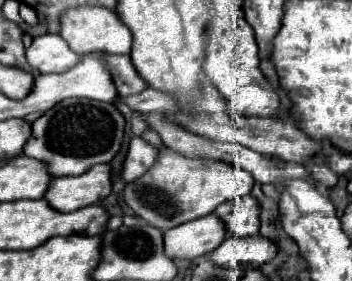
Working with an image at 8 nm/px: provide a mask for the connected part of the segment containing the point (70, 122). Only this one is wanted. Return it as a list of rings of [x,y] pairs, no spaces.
[[[64,99],[32,123],[32,135],[24,153],[46,165],[52,177],[82,175],[92,165],[108,163],[124,139],[124,117],[112,103],[88,99]]]

